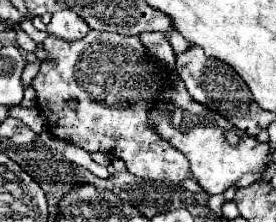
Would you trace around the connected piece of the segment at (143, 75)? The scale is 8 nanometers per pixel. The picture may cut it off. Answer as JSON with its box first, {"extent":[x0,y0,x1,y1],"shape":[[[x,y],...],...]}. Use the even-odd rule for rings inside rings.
{"extent":[33,31,189,185],"shape":[[[89,31],[83,39],[67,43],[57,37],[47,37],[43,41],[43,49],[47,57],[41,61],[41,69],[33,79],[35,101],[41,113],[47,117],[47,131],[57,139],[69,141],[87,153],[103,151],[111,157],[119,157],[125,161],[127,169],[141,179],[159,179],[181,185],[185,177],[189,177],[189,161],[169,143],[165,143],[159,135],[155,135],[147,127],[147,113],[155,101],[155,95],[165,89],[163,77],[157,73],[157,65],[149,59],[145,47],[139,37],[123,37],[119,33],[105,31]],[[69,101],[77,101],[77,107],[71,109]]]}

